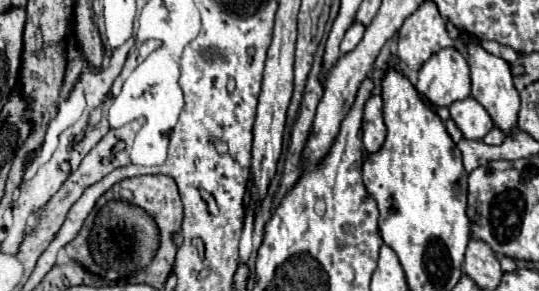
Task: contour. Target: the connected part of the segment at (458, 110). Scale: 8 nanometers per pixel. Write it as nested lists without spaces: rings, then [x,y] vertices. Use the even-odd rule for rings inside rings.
[[[473,96],[453,102],[449,106],[449,112],[455,124],[461,128],[463,136],[469,140],[481,140],[493,128],[489,112]]]

